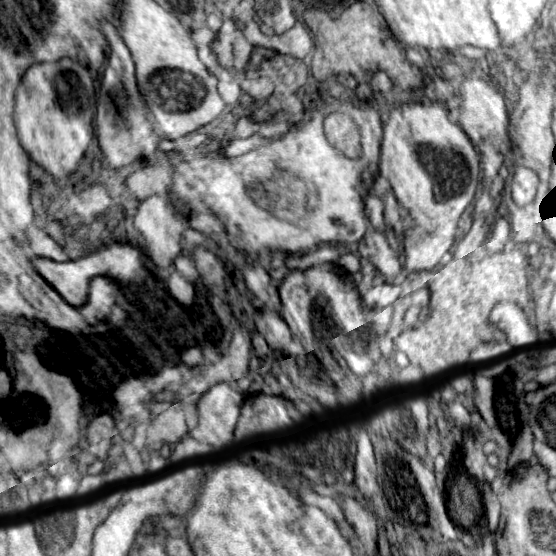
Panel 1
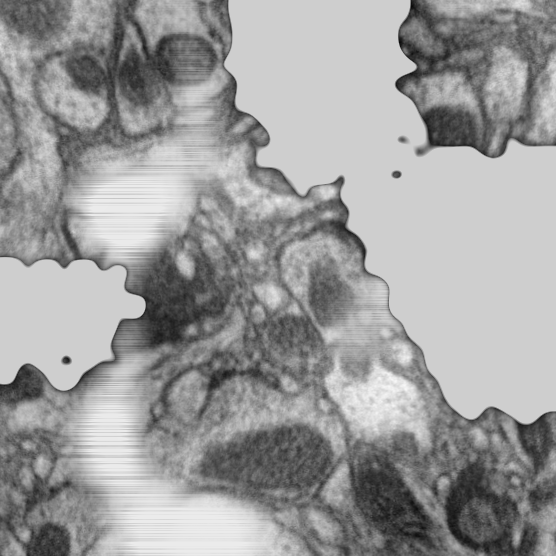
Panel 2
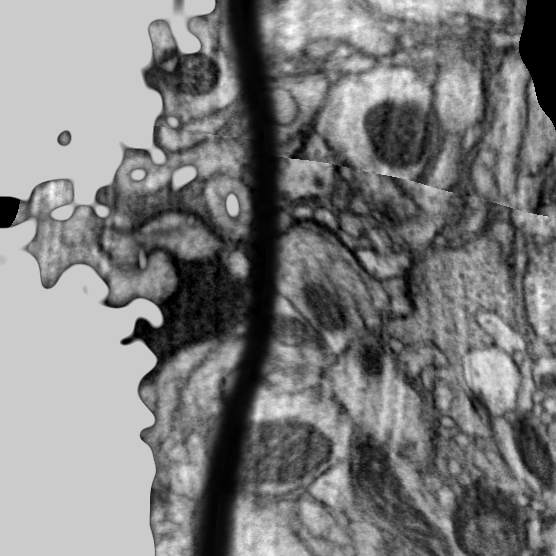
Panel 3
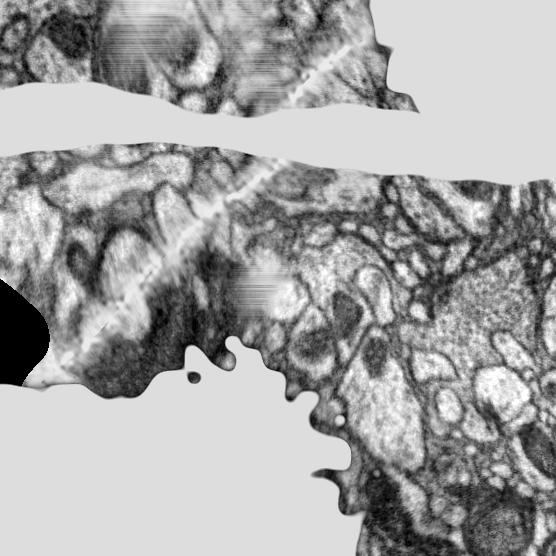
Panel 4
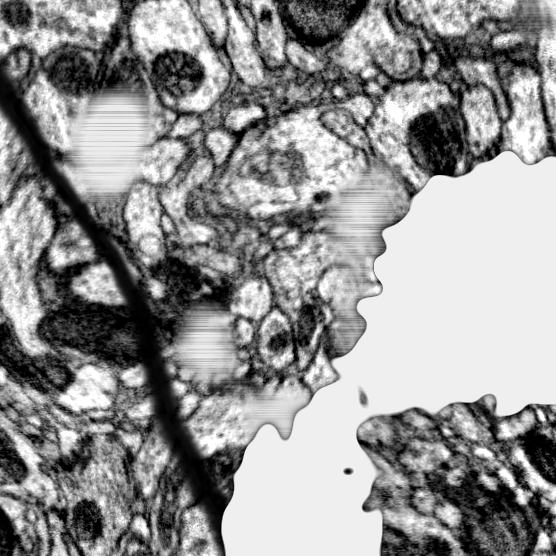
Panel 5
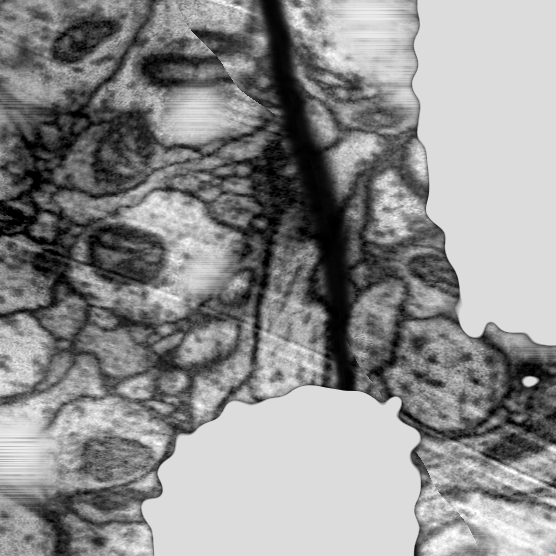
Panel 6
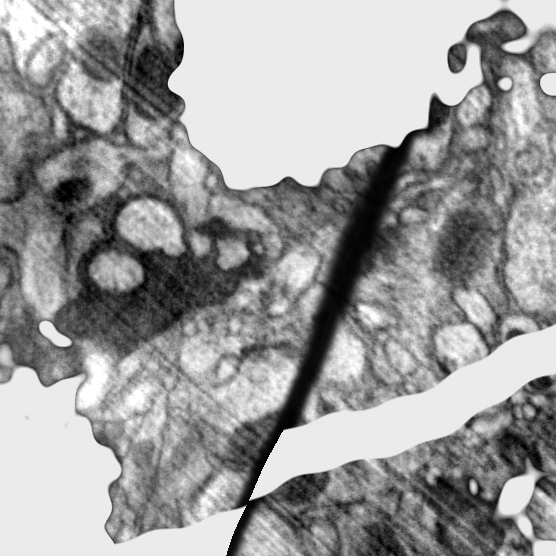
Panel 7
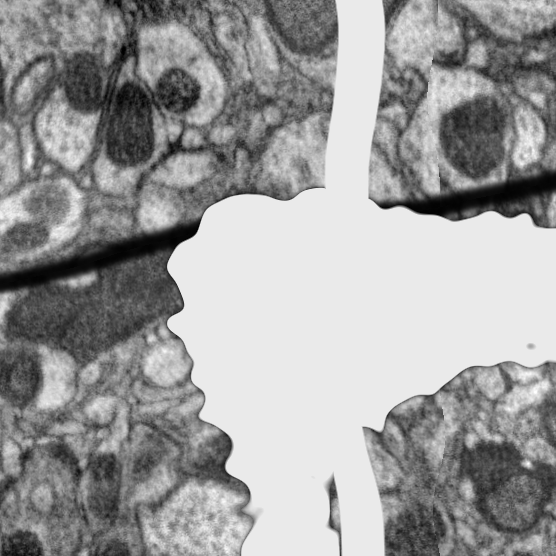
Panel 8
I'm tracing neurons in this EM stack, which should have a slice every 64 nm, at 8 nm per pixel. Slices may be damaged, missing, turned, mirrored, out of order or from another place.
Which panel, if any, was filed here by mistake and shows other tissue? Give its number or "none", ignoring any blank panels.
6

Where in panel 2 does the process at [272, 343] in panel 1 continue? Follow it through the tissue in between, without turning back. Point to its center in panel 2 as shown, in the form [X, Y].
[273, 296]

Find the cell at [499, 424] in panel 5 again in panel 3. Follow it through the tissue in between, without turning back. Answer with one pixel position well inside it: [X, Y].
[525, 401]

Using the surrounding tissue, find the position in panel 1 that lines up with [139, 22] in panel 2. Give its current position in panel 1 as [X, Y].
[130, 46]

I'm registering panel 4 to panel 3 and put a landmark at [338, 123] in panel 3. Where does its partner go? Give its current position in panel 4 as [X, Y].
[405, 104]

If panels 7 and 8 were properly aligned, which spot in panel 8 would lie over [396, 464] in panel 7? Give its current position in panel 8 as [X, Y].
[434, 454]

